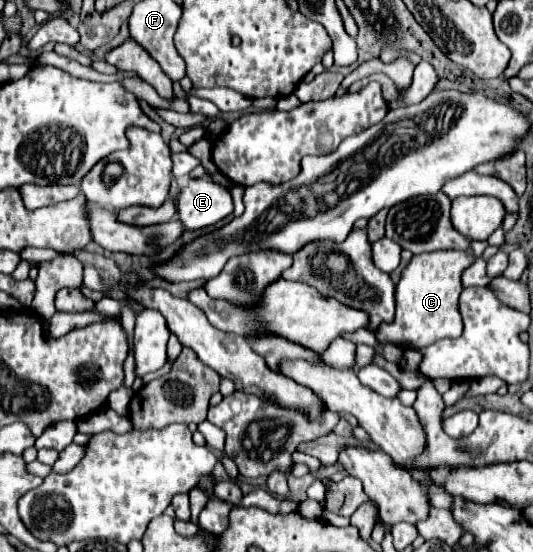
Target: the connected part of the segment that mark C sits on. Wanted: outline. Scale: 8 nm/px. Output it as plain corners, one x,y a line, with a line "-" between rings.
443,250
431,254
413,256
405,266
403,276
395,288
395,318
389,324
379,324
375,338
381,344
391,344
397,348
427,348
441,338
457,338
463,332
463,322
459,316
459,294
461,272
473,262
467,252

